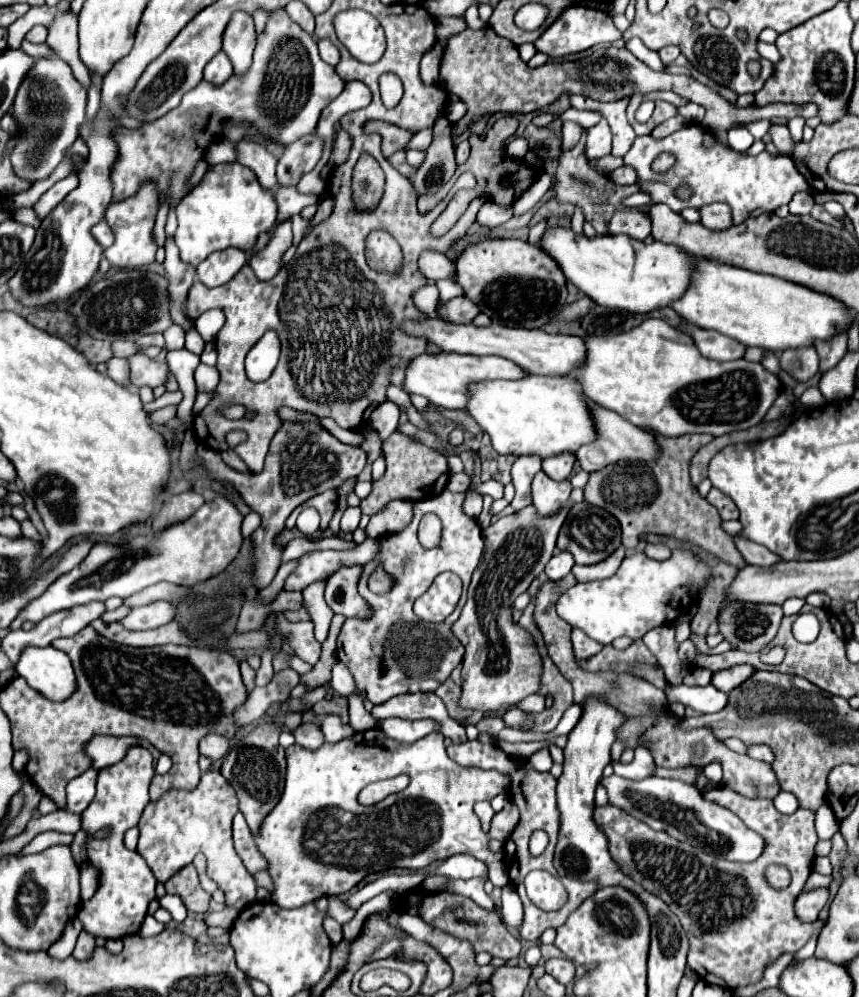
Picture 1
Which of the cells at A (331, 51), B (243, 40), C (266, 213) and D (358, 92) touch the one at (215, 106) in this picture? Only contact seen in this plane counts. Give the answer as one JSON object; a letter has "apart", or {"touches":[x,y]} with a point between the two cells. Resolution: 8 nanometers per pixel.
{"A":{"touches":[320,56]},"B":{"touches":[248,69]},"C":{"touches":[186,195]},"D":{"touches":[326,105]}}

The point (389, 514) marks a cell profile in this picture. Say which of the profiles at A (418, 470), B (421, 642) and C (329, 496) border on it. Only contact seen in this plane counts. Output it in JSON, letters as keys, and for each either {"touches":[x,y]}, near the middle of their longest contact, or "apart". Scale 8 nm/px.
{"A":{"touches":[389,503]},"B":{"touches":[405,526]},"C":"apart"}

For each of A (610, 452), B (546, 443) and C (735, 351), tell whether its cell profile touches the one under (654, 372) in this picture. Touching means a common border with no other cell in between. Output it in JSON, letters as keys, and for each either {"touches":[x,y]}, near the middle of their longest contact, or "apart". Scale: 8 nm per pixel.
{"A":{"touches":[623,417]},"B":{"touches":[582,386]},"C":{"touches":[702,353]}}

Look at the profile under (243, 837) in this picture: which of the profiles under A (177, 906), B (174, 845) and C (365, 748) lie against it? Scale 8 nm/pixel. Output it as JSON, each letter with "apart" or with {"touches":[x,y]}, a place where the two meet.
{"A":"apart","B":{"touches":[234,847]},"C":{"touches":[261,852]}}

